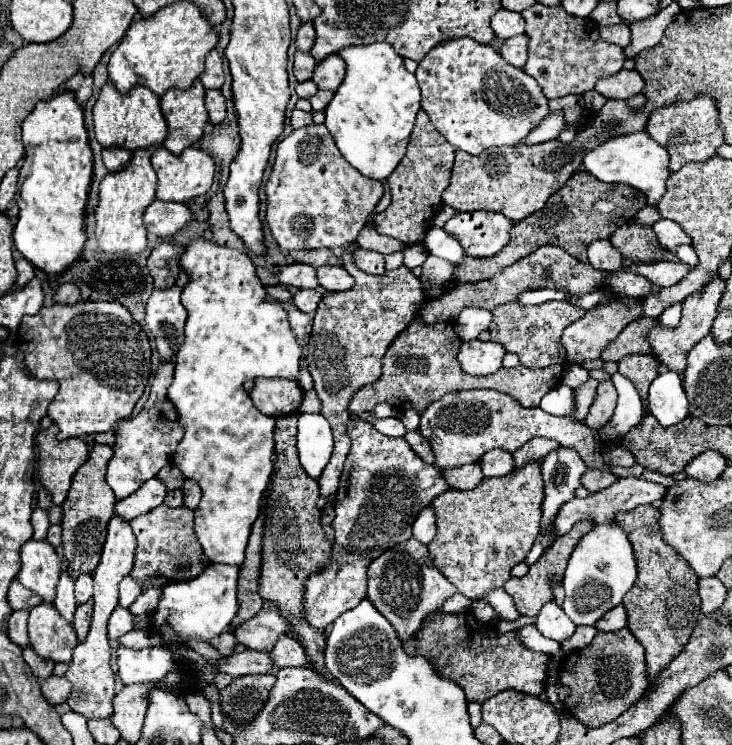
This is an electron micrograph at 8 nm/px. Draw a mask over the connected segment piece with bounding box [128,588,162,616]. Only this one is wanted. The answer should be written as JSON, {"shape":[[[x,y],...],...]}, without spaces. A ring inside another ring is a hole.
{"shape":[[[150,588],[150,590],[144,590],[140,594],[140,598],[136,598],[136,602],[128,608],[134,616],[140,616],[140,614],[152,614],[154,612],[154,606],[158,606],[158,598],[162,596],[162,590],[158,588]]]}

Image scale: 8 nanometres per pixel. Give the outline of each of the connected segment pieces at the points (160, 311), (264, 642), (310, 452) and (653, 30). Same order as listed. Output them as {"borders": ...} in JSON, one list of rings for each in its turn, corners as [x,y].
{"borders":[[[[180,288],[154,290],[146,304],[146,326],[154,336],[160,360],[172,360],[184,340],[184,322],[188,318],[186,308],[180,302]]],[[[268,602],[264,604],[264,608],[254,618],[250,618],[248,622],[244,622],[242,626],[238,626],[234,630],[234,636],[246,648],[262,650],[262,652],[272,650],[272,644],[282,634],[290,634],[290,626],[286,624],[286,620],[280,618],[276,606],[268,604]]],[[[306,414],[306,448],[304,468],[312,478],[318,478],[332,456],[332,428],[322,414]]],[[[672,2],[670,6],[666,6],[662,12],[654,14],[652,18],[646,18],[642,22],[634,22],[630,24],[630,32],[632,32],[632,42],[630,46],[624,48],[624,54],[628,58],[634,58],[638,52],[646,50],[646,48],[654,48],[660,38],[664,36],[666,28],[674,22],[674,18],[682,12],[678,2]]]]}

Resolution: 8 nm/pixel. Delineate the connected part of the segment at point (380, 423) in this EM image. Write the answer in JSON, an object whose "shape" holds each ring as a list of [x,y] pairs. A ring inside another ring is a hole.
{"shape":[[[372,418],[376,420],[376,428],[386,436],[404,436],[406,428],[400,418]]]}

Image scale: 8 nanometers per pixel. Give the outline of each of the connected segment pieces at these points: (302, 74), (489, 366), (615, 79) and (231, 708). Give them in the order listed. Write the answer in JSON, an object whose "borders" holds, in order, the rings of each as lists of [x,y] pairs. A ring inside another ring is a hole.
{"borders":[[[[296,52],[296,54],[294,54],[294,76],[296,76],[296,80],[298,80],[298,82],[310,80],[316,64],[318,64],[318,62],[316,62],[310,54]]],[[[464,342],[458,352],[458,362],[462,370],[470,376],[488,376],[502,366],[506,350],[496,342]]],[[[620,70],[618,74],[600,78],[596,82],[596,92],[600,92],[606,98],[616,98],[616,100],[628,100],[640,94],[642,88],[644,88],[644,80],[636,70]]],[[[274,674],[236,678],[230,686],[220,690],[224,714],[236,722],[250,722],[250,718],[254,718],[254,714],[258,714],[258,710],[264,706],[274,682]]]]}

